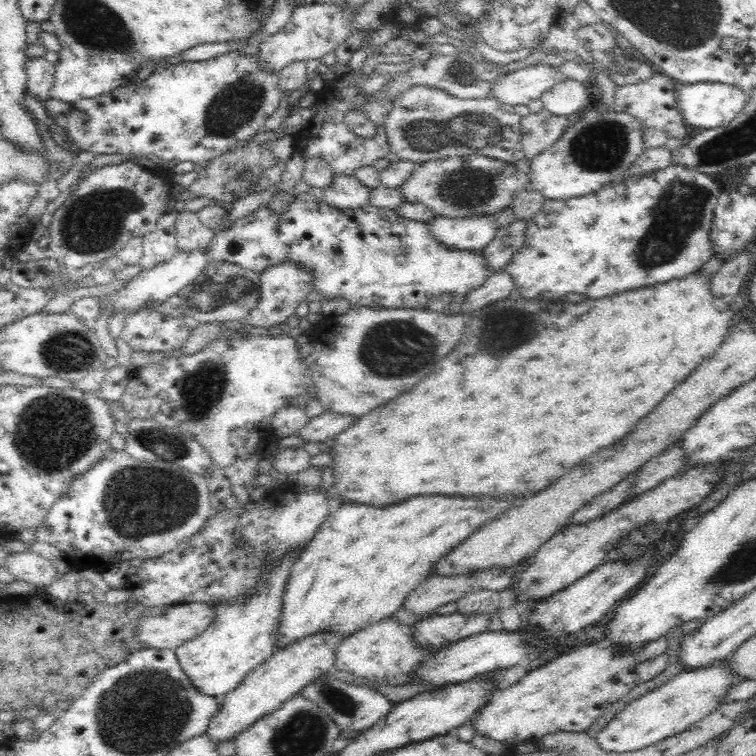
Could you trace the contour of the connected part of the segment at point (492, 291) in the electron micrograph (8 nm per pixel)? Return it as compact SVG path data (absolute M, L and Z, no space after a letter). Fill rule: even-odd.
M503 270L493 272L480 288L472 290L465 295L464 301L460 304L459 314L462 317L471 316L479 309L490 304L502 302L507 299L514 288L514 281Z

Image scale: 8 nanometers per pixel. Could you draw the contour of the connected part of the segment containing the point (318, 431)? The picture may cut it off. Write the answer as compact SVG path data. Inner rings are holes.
M325 411L321 415L311 418L309 424L300 430L298 436L319 445L324 441L334 440L344 430L351 428L357 420L354 415Z

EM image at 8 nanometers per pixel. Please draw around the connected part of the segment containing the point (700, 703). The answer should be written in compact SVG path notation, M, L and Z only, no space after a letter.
M722 659L697 669L684 670L657 688L630 701L598 732L596 742L606 752L630 752L646 748L690 728L724 703L726 694L746 677L736 673L730 661Z

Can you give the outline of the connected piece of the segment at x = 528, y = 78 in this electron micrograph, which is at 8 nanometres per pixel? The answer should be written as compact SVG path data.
M531 65L511 71L502 76L492 86L495 98L511 107L517 104L528 104L530 101L541 100L541 97L560 82L571 80L560 67L551 65Z

